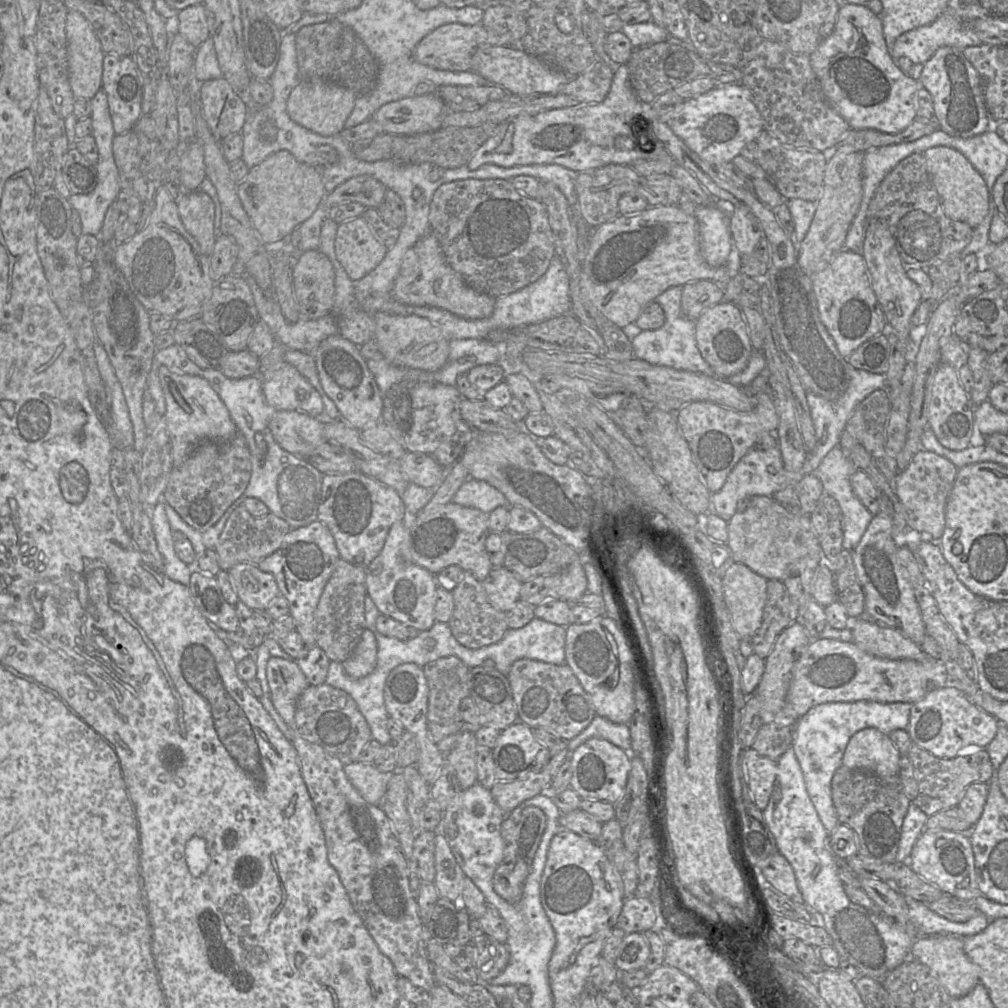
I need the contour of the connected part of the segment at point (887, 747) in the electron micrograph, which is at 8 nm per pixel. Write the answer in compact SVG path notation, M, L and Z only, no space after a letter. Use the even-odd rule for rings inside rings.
M876 728L856 732L845 749L842 765L886 778L898 773L900 753L889 734Z

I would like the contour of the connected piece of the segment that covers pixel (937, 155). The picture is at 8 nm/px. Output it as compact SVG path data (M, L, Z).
M930 147L923 152L923 156L945 214L976 228L989 211L990 192L984 178L961 152L952 147Z

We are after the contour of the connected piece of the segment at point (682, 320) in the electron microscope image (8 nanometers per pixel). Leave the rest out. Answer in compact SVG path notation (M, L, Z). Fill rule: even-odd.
M682 286L665 290L655 301L665 314L664 325L656 330L642 330L631 339L635 358L651 364L668 366L678 370L702 373L719 377L702 357L695 339L695 322L684 316L681 306Z

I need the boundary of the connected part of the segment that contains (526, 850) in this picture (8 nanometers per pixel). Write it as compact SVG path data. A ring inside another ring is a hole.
M520 805L508 813L507 817L517 826L517 838L508 843L505 848L504 858L494 872L493 889L506 901L517 903L522 897L525 880L532 870L532 863L545 832L547 821L544 812L532 805Z

